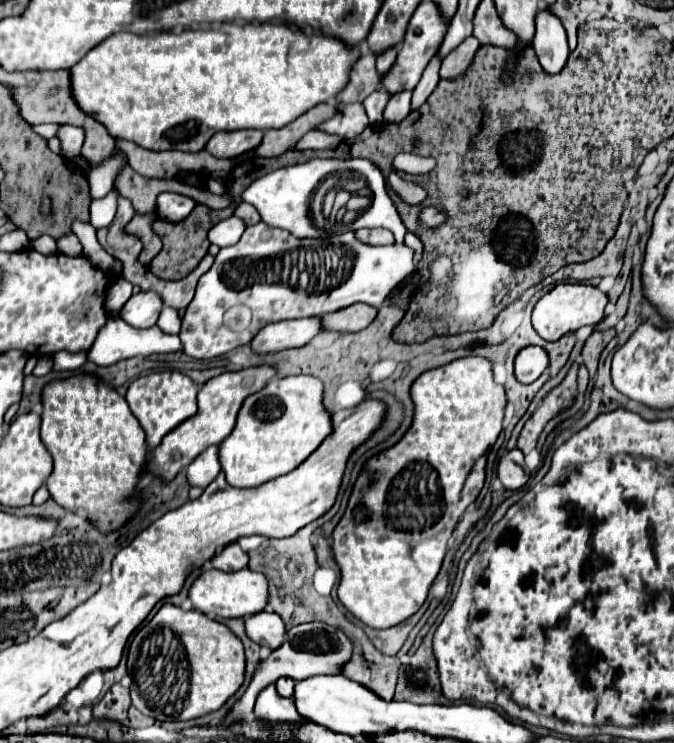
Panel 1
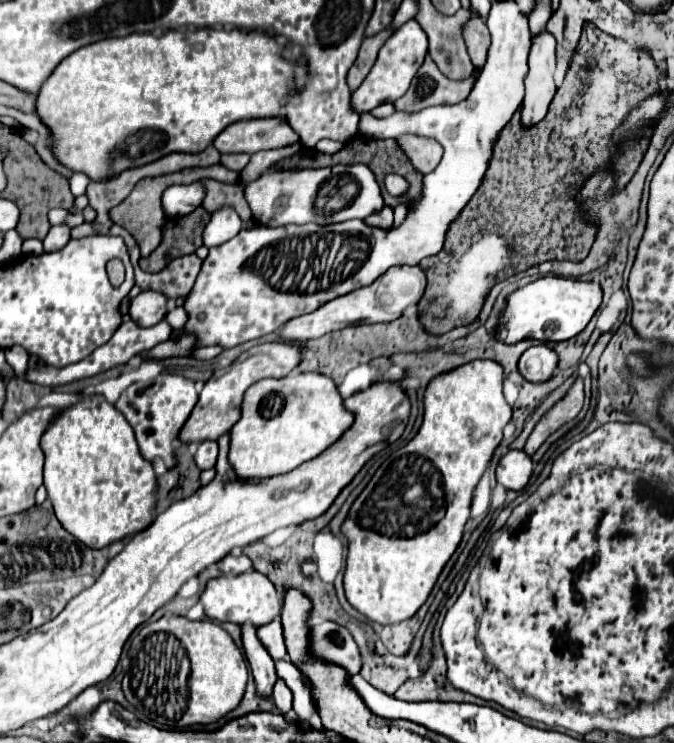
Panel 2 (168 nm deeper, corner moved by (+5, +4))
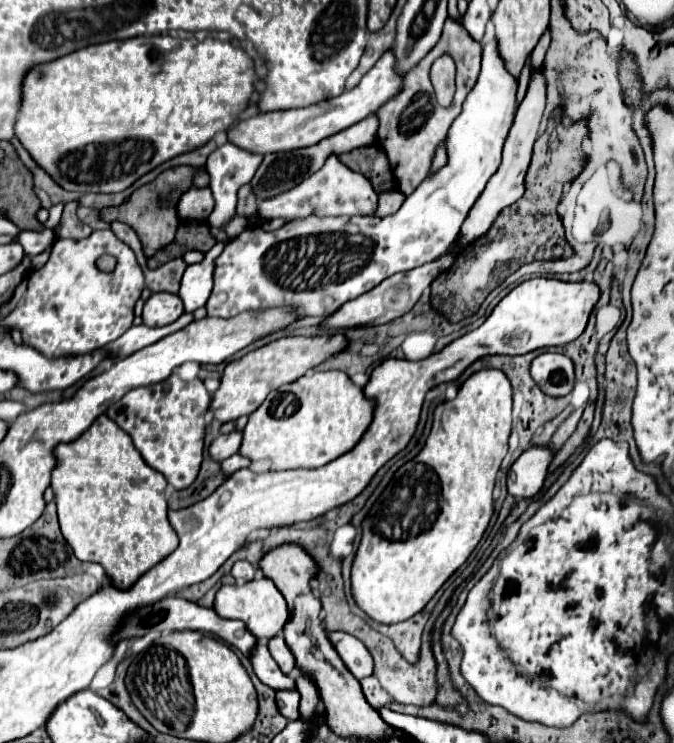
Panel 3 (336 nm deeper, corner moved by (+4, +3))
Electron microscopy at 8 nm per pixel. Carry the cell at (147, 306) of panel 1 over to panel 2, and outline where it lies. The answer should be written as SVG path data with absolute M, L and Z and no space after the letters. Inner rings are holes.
M144 290L130 300L128 314L138 326L154 326L164 318L166 302L168 302L166 296L154 290Z

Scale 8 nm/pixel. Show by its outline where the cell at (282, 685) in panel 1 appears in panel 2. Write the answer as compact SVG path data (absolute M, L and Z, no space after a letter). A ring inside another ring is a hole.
M278 678L278 680L276 680L276 684L274 684L272 700L274 700L274 704L278 706L278 710L280 710L282 714L286 714L286 712L290 712L290 710L292 710L292 696L290 696L290 688L286 688L286 684L284 684L284 680L282 680L282 678Z

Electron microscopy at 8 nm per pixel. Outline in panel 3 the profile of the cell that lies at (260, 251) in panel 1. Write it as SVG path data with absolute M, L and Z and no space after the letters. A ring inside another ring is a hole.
M495 41L483 45L483 63L481 73L463 103L463 111L453 121L447 133L447 153L449 163L435 175L427 177L413 195L405 199L401 209L389 217L303 217L289 221L277 231L263 231L261 227L247 227L239 237L231 239L223 253L215 261L215 287L207 301L209 317L235 317L243 311L265 309L265 307L283 307L295 305L303 315L331 315L343 303L371 291L383 279L415 269L423 263L429 263L457 239L459 229L485 189L491 175L501 163L501 151L515 113L515 91L517 81L503 69L499 53L495 53Z

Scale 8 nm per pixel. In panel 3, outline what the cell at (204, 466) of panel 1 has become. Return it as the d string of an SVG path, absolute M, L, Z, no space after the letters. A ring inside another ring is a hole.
M231 431L227 435L219 435L211 447L209 447L209 455L215 457L215 461L223 461L231 455L235 455L241 447L241 441L243 441L243 433L241 431Z

